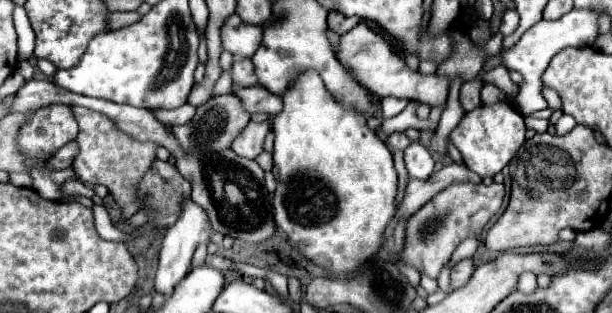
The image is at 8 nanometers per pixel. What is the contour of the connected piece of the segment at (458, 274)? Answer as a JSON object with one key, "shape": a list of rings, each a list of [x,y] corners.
{"shape":[[[463,259],[463,261],[459,261],[459,263],[453,267],[453,271],[451,271],[451,289],[463,287],[463,285],[471,279],[473,271],[475,271],[473,259]]]}

